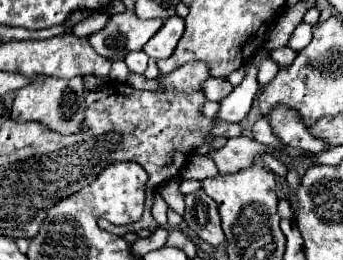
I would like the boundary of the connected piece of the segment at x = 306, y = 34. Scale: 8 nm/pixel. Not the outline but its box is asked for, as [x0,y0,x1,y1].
[287,23,311,51]

